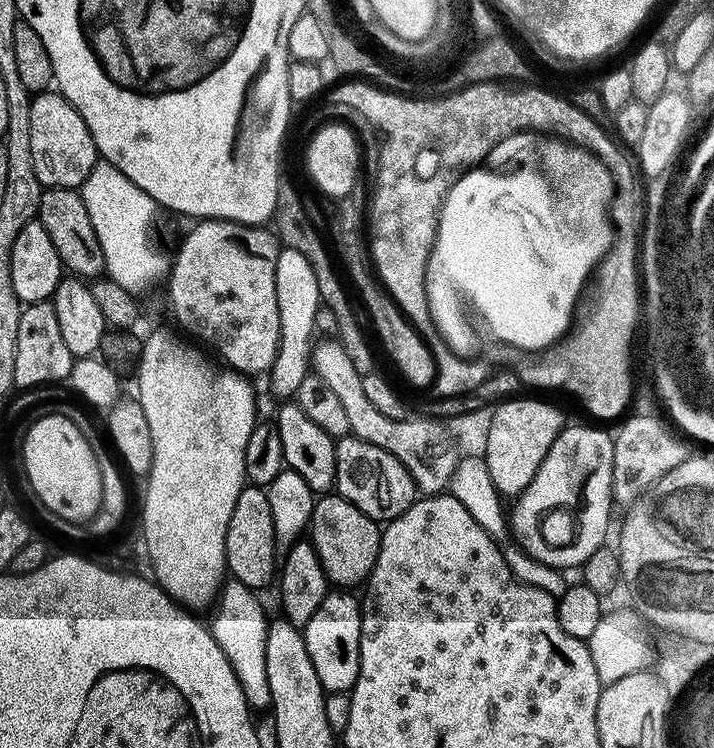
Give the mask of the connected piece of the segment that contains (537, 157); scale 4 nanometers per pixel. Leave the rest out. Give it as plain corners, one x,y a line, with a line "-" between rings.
520,133
503,139
487,156
483,165
460,176
458,182
448,191
447,198
440,211
440,222
436,232
436,242
427,262
427,272
424,275
427,304
430,306
431,320
436,324
440,336
457,353
466,356
474,346
474,332
468,324
462,300
468,300
486,322
489,330
500,340
522,348
524,352
537,352
547,348
559,340
571,324
572,314
583,287
591,277
596,265
603,261
605,253
612,247
615,240
615,231
610,219
612,201
615,199
615,184
612,172
609,171
599,157
587,151
560,140
552,140
550,144
534,144
536,140
533,133

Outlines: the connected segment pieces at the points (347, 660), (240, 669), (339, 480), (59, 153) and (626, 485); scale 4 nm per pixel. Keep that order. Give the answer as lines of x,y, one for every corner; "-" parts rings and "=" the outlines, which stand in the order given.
348,590
329,591
322,606
318,606
318,610
314,610
314,618
310,618
308,625
302,629
310,661
313,662
315,673
318,674
318,680
326,693
351,693
358,678
362,604
357,597
355,600
352,595
353,593
=
225,579
214,601
210,627
212,636
218,642
218,646
222,646
222,654
226,654
242,686
242,694
246,694
249,709
268,710
272,706
270,683
266,676
266,642
270,616
264,613
264,604
256,596
259,595
242,582
=
351,434
336,440
336,486
335,495
346,498
372,520
387,522
398,518
418,499
416,483
412,475
382,446
370,446
=
49,90
32,96
30,106
30,149
34,172
44,188
75,188
83,185
90,170
98,163
96,143
78,110
59,91
=
656,414
629,415
619,425
621,428
614,432
612,499
617,505
633,504
643,492
648,491
653,484
658,482
658,478
662,478
670,470
674,470
674,466
690,459
690,451
688,452
687,446
679,440
680,436
663,419
660,421
658,417
659,415

